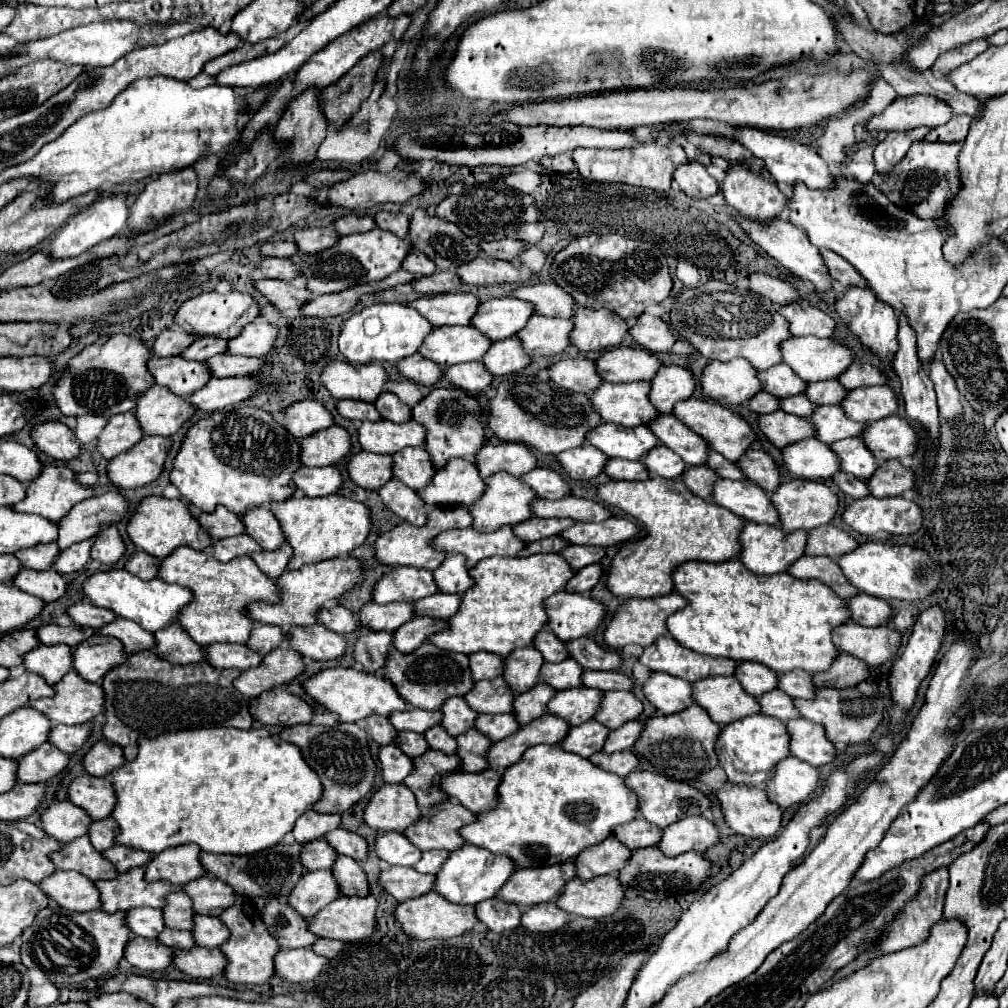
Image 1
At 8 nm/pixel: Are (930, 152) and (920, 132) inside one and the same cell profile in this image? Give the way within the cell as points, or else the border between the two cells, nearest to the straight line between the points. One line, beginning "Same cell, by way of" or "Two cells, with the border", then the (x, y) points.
Two cells, with the border (876, 172), (889, 174), (889, 172), (893, 170), (893, 168), (906, 156), (906, 153), (910, 150), (910, 147), (915, 142), (923, 140)

